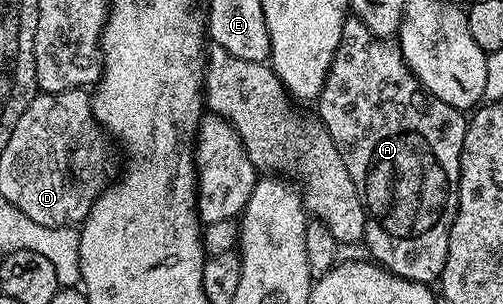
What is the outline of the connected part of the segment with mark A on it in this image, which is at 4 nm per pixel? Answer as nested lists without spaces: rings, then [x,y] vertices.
[[[354,17],[343,22],[341,41],[317,106],[317,117],[329,137],[333,137],[333,145],[337,145],[341,161],[345,161],[345,169],[349,169],[349,177],[353,177],[353,185],[357,185],[367,209],[365,244],[371,250],[370,258],[394,275],[434,284],[445,269],[449,229],[459,204],[459,158],[468,116],[423,88],[394,38],[382,39],[369,33],[362,21]]]

